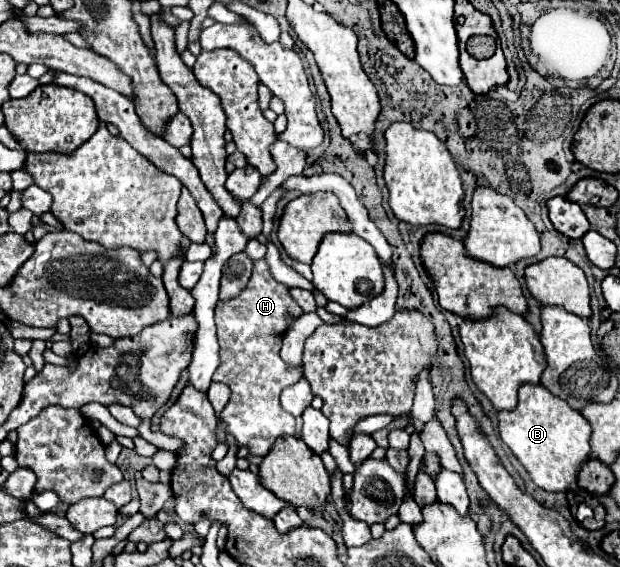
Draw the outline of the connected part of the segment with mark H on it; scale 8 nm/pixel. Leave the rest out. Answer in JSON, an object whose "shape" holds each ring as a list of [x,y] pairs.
{"shape":[[[259,259],[253,263],[253,275],[247,287],[237,297],[229,301],[219,301],[215,307],[215,323],[217,323],[217,339],[219,339],[219,367],[213,375],[213,381],[225,383],[231,389],[231,397],[227,405],[223,407],[223,411],[219,413],[219,421],[225,423],[227,433],[235,437],[237,447],[247,447],[253,455],[259,455],[259,457],[265,457],[269,453],[277,437],[295,435],[295,417],[279,405],[279,395],[285,387],[297,383],[303,377],[303,371],[301,367],[287,367],[287,363],[283,363],[283,359],[279,357],[279,347],[287,331],[285,319],[287,317],[297,319],[299,315],[303,315],[303,309],[295,301],[291,301],[289,287],[273,279],[265,259]]]}

